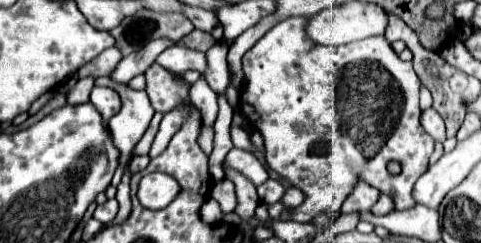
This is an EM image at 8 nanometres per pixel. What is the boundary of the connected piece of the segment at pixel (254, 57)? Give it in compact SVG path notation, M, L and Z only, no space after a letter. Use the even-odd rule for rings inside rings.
M292 16L278 22L244 54L242 70L246 90L240 96L240 110L248 118L248 122L262 134L268 166L278 176L304 192L304 202L298 208L282 212L278 220L310 222L316 214L324 210L340 212L342 202L362 180L378 188L382 194L390 196L394 202L394 210L406 210L416 206L412 190L416 180L428 170L428 158L434 152L434 140L424 132L420 124L420 80L412 68L412 62L402 62L384 36L372 36L340 48L320 46L312 44L312 40L304 40L304 18ZM346 100L350 100L350 104L356 102L358 106L356 134L342 134ZM390 160L398 160L402 164L402 172L398 176L390 176L390 172L386 170L386 164Z

